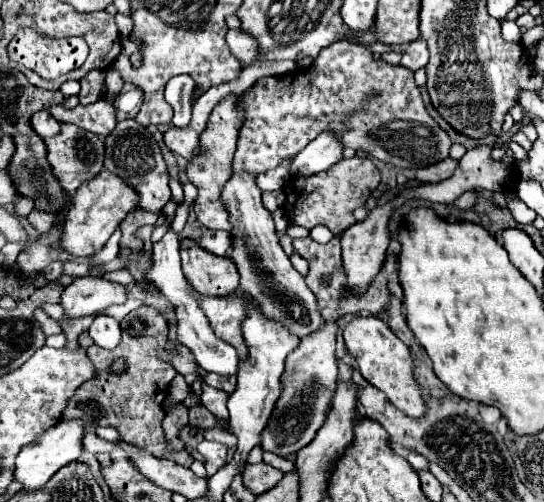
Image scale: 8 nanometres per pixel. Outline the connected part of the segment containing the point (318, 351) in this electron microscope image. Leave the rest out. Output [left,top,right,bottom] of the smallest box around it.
[262,319,338,455]

